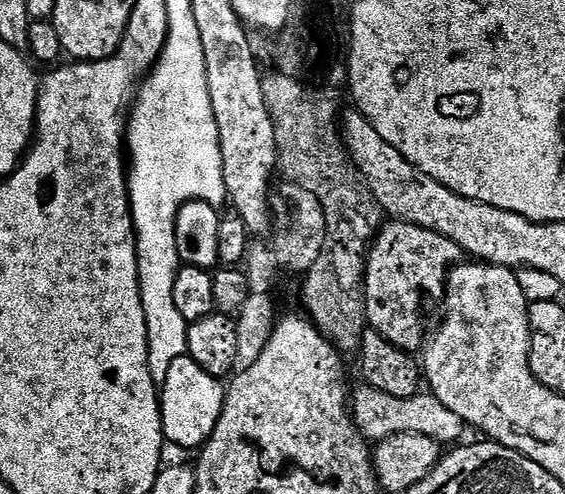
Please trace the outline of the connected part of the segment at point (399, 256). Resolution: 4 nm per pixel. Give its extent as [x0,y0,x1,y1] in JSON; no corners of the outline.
[364,219,464,352]

